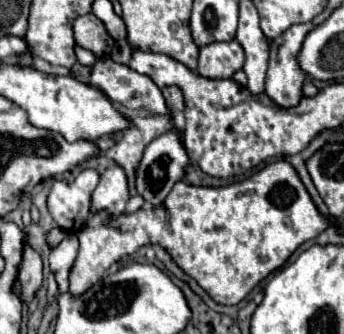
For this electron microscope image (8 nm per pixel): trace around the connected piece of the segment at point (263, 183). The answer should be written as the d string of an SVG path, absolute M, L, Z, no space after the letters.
M286 160L270 162L246 180L218 188L192 186L184 180L178 180L160 208L140 208L136 212L120 214L116 218L110 218L108 212L100 210L88 218L84 228L80 228L80 232L76 234L80 240L80 248L70 272L70 292L76 296L86 292L104 276L104 272L116 260L124 258L124 254L134 254L144 244L160 244L168 250L178 268L194 278L216 304L234 306L242 302L260 280L278 270L302 242L316 238L326 226L328 220L320 216L296 170Z

